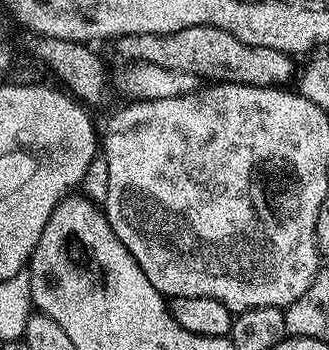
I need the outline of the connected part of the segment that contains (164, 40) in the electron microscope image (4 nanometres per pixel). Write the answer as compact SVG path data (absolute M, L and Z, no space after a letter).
M211 25L184 27L174 34L128 35L117 38L112 46L123 57L123 62L155 65L172 71L188 71L210 83L286 87L296 77L295 58L291 54L276 51L272 47L249 45L236 39L236 35Z

